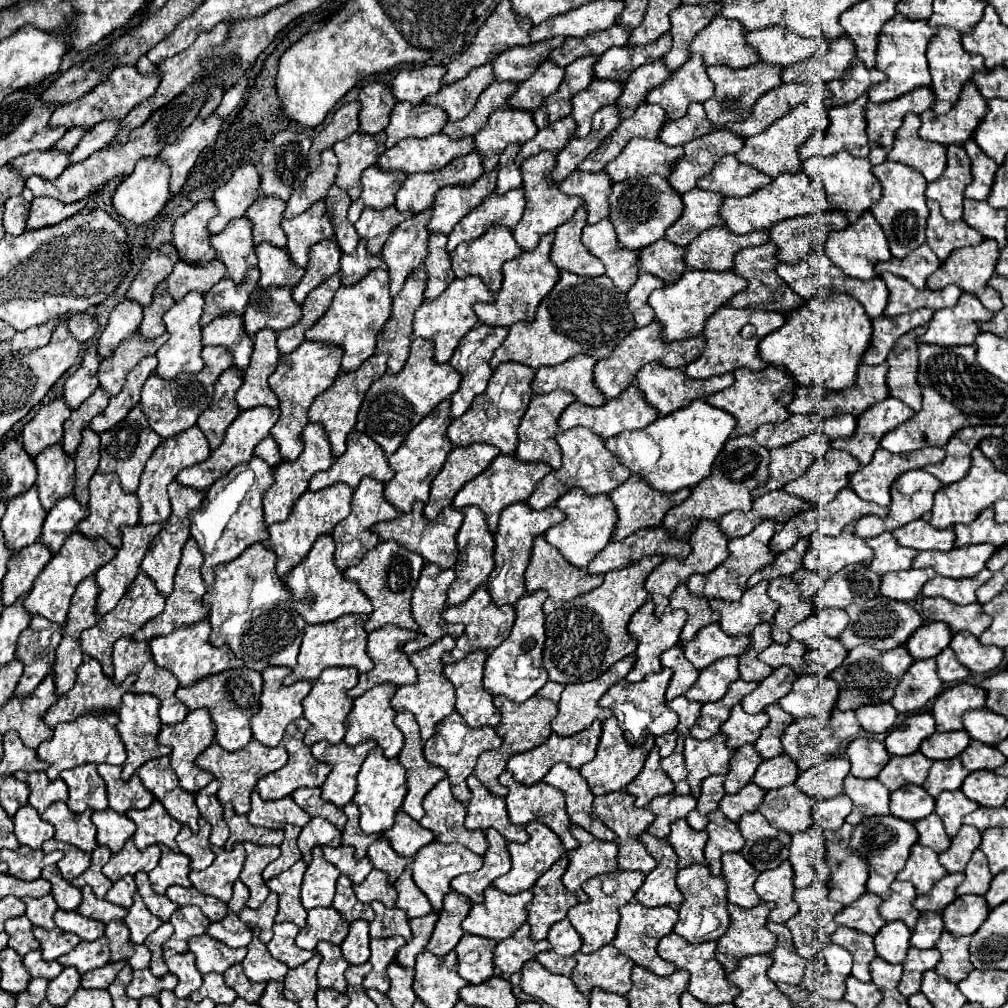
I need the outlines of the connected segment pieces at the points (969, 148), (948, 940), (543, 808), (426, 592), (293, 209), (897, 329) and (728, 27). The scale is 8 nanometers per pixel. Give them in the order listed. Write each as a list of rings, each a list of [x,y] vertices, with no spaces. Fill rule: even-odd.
[[[968,141],[968,145],[964,145],[964,149],[972,161],[972,173],[974,173],[974,181],[972,181],[972,185],[968,185],[966,197],[976,199],[976,201],[986,201],[992,191],[998,165],[974,141]]]
[[[944,931],[940,941],[936,943],[936,949],[942,953],[936,971],[940,971],[940,975],[948,977],[950,981],[962,981],[974,969],[970,963],[968,947],[970,947],[970,937],[956,937]]]
[[[504,771],[500,775],[500,783],[508,787],[508,797],[506,797],[506,805],[508,805],[508,813],[510,813],[510,821],[516,825],[528,825],[530,821],[542,821],[544,825],[548,825],[562,841],[566,851],[574,851],[578,847],[578,841],[572,837],[570,833],[570,817],[566,813],[566,803],[564,803],[564,795],[560,793],[560,789],[548,785],[548,783],[538,783],[532,787],[526,787],[522,783],[518,783],[514,779],[514,775],[510,771]]]
[[[428,563],[424,569],[422,569],[422,575],[420,575],[420,581],[414,589],[414,595],[412,595],[412,615],[418,623],[418,635],[414,641],[408,641],[402,645],[402,651],[404,653],[414,653],[414,651],[420,651],[420,649],[426,649],[428,645],[432,645],[434,641],[438,641],[440,637],[444,635],[452,635],[452,637],[460,637],[460,633],[464,633],[464,627],[462,625],[449,624],[442,619],[442,611],[444,611],[444,605],[446,605],[446,589],[450,587],[450,583],[456,579],[456,573],[454,569],[440,569],[432,563]]]
[[[328,147],[322,151],[322,165],[318,169],[314,169],[308,179],[298,185],[286,205],[286,213],[284,219],[294,219],[298,215],[302,215],[306,209],[310,209],[312,203],[320,201],[326,197],[326,191],[330,189],[330,185],[334,183],[338,173],[338,159],[334,155],[334,151]]]
[[[916,309],[912,313],[904,313],[898,317],[880,317],[880,321],[872,321],[874,333],[872,333],[872,341],[868,351],[864,353],[864,363],[866,365],[880,365],[886,361],[888,353],[892,351],[892,347],[896,345],[896,341],[920,327],[926,325],[934,315],[934,309]]]
[[[716,17],[698,33],[690,45],[692,53],[700,53],[706,65],[728,65],[734,69],[758,63],[758,53],[746,43],[746,31],[740,21]]]

